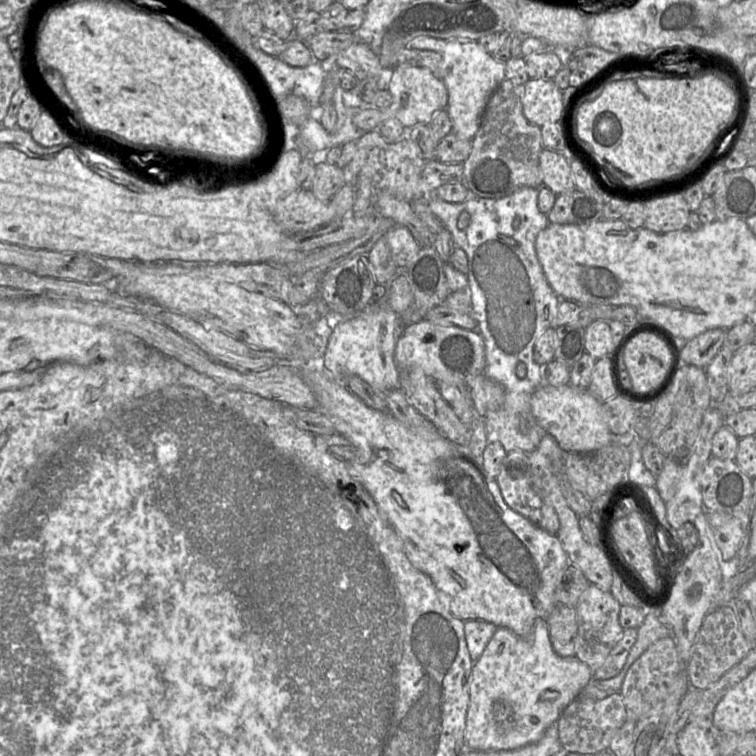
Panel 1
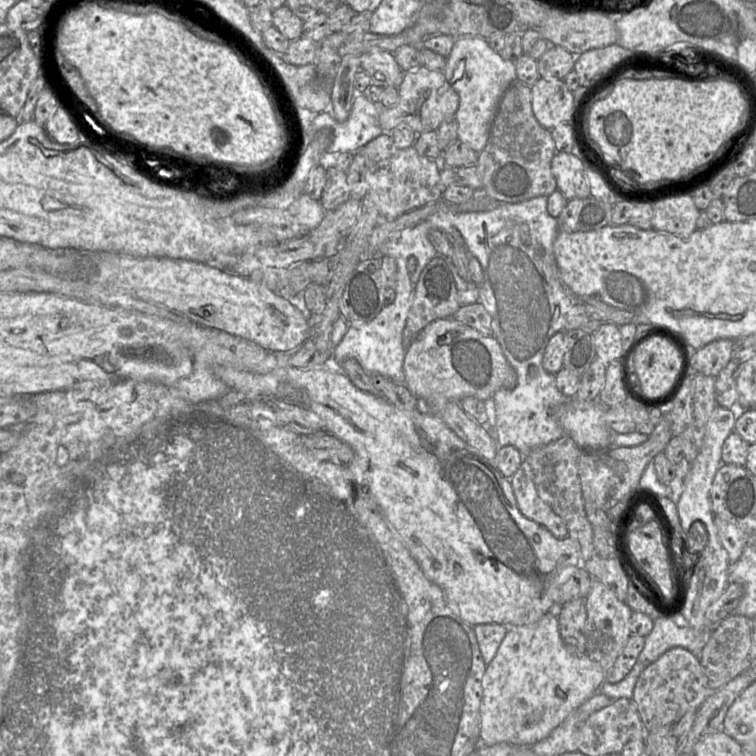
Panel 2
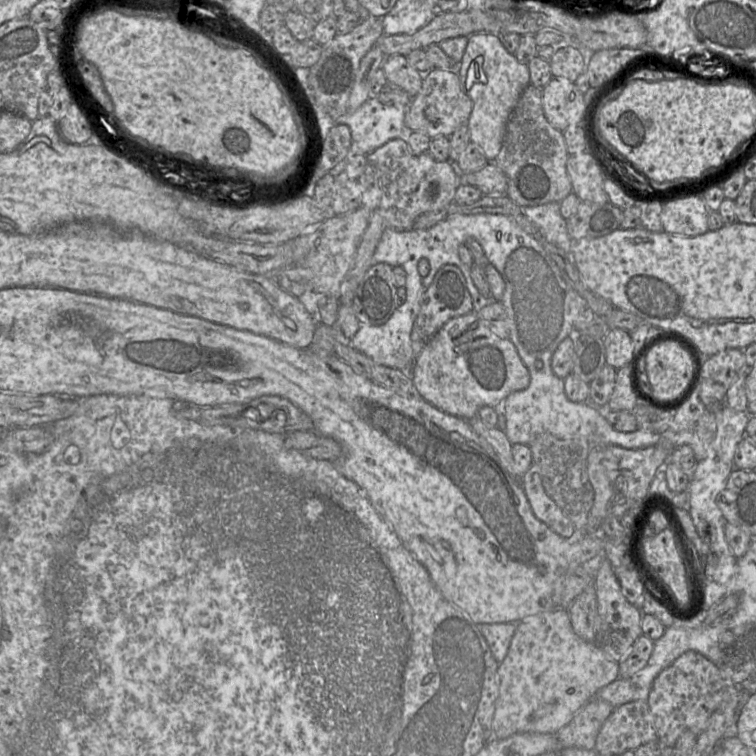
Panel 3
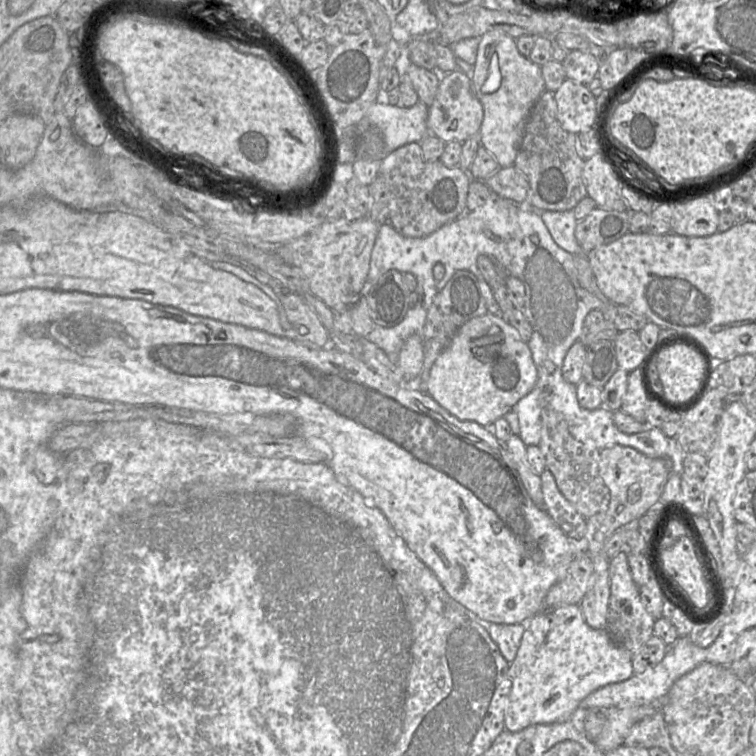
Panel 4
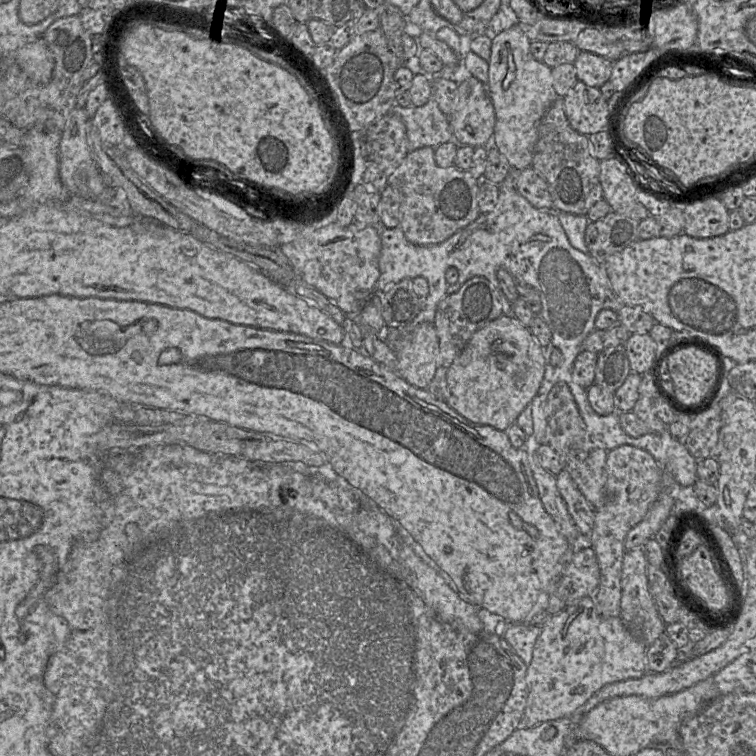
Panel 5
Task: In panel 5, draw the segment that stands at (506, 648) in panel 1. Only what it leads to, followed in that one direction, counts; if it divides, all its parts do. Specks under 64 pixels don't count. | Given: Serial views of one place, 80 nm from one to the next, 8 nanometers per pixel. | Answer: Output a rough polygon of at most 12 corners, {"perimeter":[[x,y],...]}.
{"perimeter":[[591,596],[542,625],[518,729],[649,673],[647,648]]}

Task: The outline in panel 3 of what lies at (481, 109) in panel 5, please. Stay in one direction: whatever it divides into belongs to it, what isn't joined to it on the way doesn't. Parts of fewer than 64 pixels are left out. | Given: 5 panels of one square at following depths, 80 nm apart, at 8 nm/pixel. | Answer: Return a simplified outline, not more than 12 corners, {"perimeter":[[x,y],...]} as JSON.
{"perimeter":[[434,68],[405,112],[430,138],[465,125],[473,103],[458,74]]}

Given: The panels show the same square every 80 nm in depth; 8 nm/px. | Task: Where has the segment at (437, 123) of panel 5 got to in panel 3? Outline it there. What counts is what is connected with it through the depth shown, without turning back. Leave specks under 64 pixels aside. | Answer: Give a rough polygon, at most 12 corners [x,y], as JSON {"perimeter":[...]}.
{"perimeter":[[369,98],[333,121],[350,128],[350,154],[406,141],[406,108]]}

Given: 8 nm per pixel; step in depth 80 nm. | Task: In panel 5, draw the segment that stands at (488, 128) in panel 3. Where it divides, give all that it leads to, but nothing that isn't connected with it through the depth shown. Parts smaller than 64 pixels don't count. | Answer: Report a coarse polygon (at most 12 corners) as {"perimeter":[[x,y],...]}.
{"perimeter":[[519,27],[492,39],[492,146],[531,166],[558,98],[552,68]]}

